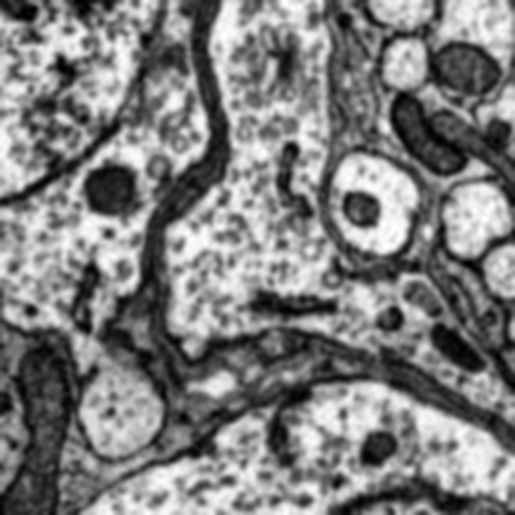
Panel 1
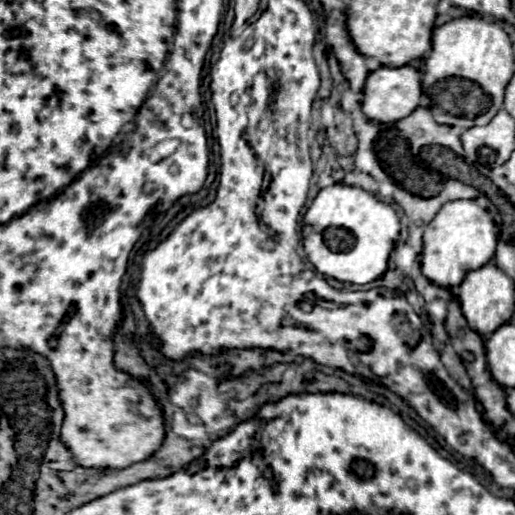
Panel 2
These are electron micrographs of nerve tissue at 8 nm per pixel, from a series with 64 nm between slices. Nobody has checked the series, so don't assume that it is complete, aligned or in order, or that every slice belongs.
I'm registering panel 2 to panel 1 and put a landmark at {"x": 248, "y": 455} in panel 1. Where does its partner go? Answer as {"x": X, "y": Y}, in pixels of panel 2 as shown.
{"x": 243, "y": 474}

